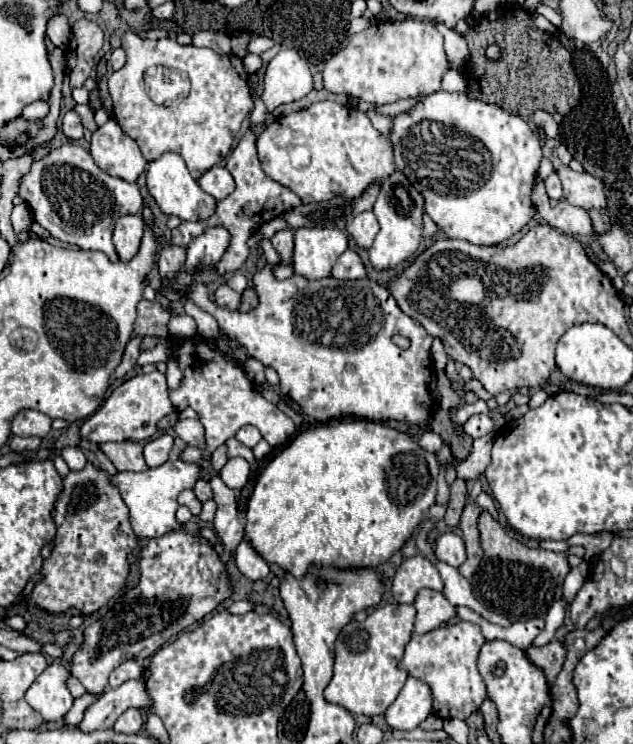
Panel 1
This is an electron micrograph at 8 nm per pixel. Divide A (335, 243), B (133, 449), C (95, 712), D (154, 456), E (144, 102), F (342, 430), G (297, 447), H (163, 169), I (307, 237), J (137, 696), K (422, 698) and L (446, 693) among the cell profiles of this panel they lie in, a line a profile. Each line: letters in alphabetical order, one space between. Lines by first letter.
A I
B
C J
D
E
F G
H
K
L

